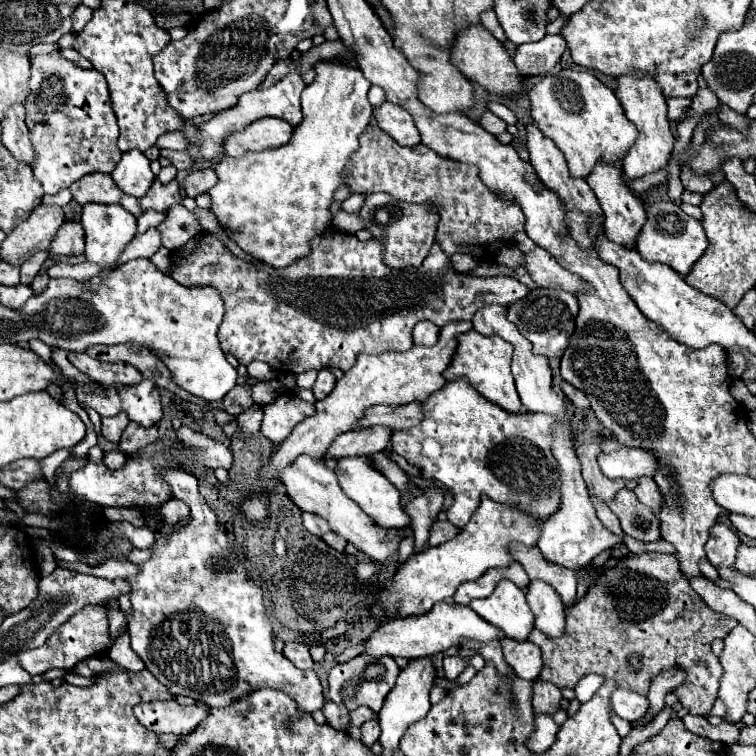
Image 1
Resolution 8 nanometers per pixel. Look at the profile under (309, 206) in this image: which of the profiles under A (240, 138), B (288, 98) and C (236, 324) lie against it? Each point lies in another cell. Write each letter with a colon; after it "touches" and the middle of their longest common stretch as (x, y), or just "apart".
A: touches (262, 149)
B: touches (301, 106)
C: touches (298, 259)

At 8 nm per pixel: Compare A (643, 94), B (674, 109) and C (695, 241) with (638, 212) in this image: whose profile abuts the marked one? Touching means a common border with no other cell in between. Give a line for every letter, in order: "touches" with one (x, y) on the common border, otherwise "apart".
A: touches (622, 169)
B: apart
C: touches (641, 226)

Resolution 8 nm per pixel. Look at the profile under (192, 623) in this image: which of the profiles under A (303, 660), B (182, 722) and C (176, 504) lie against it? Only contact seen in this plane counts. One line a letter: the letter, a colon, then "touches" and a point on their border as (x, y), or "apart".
A: touches (293, 663)
B: touches (203, 703)
C: touches (186, 502)

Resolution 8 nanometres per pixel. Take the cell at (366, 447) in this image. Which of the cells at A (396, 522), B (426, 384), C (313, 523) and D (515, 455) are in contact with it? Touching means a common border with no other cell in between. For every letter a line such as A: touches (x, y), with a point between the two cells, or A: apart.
A: touches (351, 456)
B: touches (336, 437)
C: apart
D: touches (390, 439)

